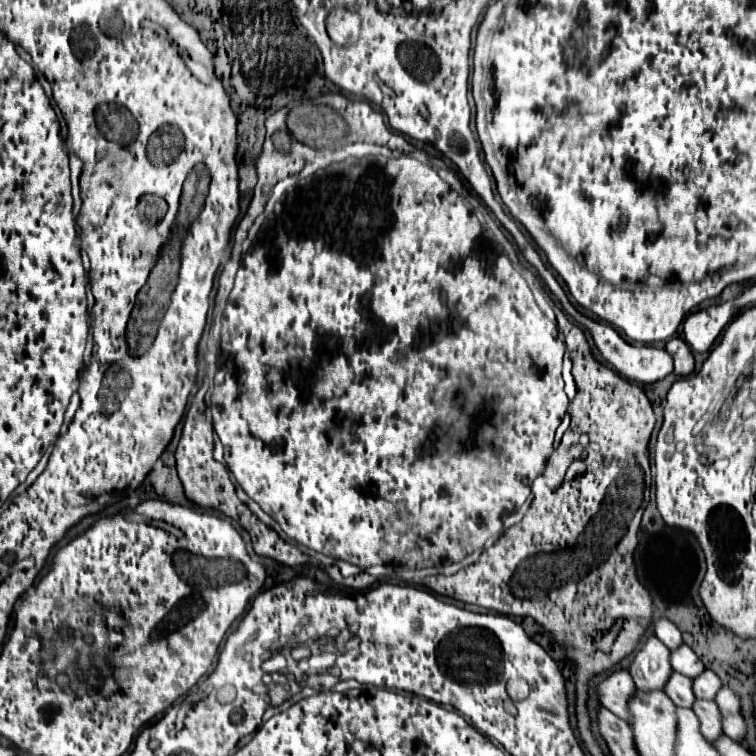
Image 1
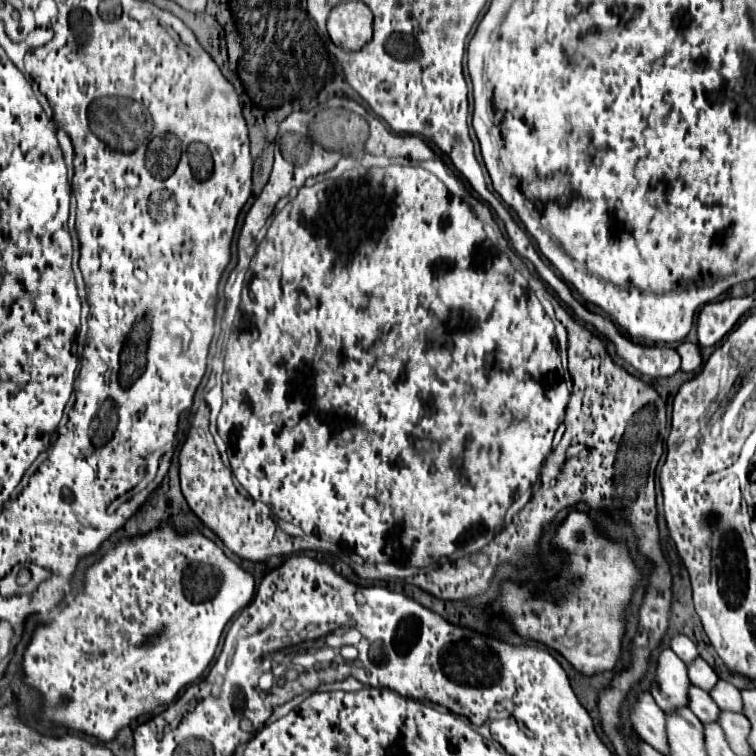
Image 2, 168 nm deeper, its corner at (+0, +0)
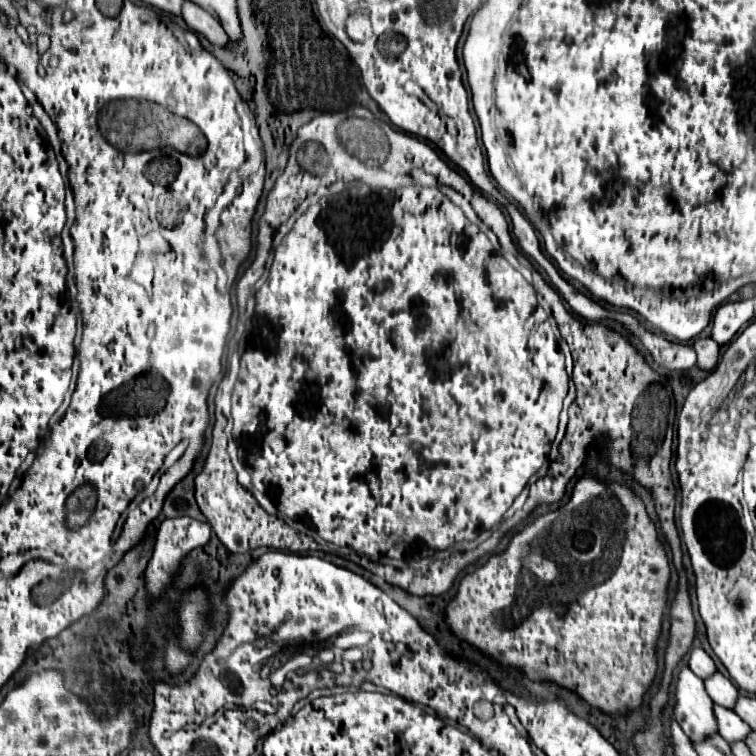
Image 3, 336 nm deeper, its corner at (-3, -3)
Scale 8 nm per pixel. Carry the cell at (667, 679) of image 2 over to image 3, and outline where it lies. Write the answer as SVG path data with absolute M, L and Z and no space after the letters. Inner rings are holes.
M682 668L676 686L674 718L692 742L704 742L708 736L718 732L714 702L700 680L690 668Z

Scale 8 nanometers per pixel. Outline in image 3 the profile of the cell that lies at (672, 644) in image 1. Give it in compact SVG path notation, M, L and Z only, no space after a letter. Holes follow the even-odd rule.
M692 648L688 666L690 666L690 670L692 670L698 678L702 678L702 680L706 680L706 678L710 678L712 674L716 674L716 664L714 664L714 660L712 660L702 648Z

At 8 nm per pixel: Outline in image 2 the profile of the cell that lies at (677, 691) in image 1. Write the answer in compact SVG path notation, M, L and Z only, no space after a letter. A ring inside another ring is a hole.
M689 685L689 703L687 707L699 717L699 721L717 721L717 705L715 701L709 697L707 691L695 687L695 685Z

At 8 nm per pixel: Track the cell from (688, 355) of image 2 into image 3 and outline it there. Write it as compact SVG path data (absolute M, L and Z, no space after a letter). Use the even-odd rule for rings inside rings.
M700 338L694 342L694 350L698 354L698 368L702 370L712 370L718 362L718 354L720 354L720 346L712 340L712 338Z

